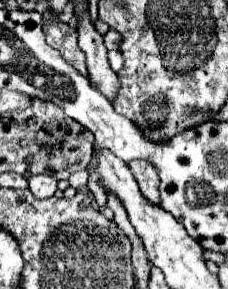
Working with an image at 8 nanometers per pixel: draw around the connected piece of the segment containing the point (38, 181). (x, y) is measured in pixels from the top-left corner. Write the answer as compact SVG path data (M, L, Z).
M47 173L33 175L33 195L37 199L53 197L55 191L57 191L57 179L53 175L47 175Z

